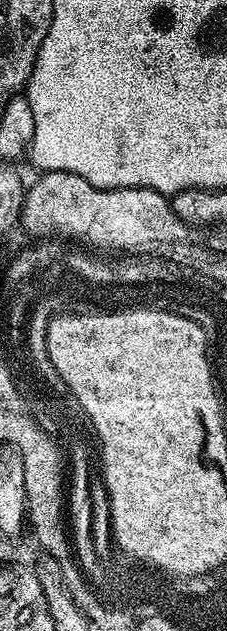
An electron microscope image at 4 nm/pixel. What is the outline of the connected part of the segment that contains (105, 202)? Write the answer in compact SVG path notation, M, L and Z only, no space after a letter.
M42 171L40 175L34 184L28 185L25 193L25 205L21 208L21 228L26 225L35 230L72 227L83 238L104 243L106 246L127 248L149 243L150 240L185 238L187 226L174 214L172 203L164 192L156 192L150 188L96 188L91 182L87 182L87 178L70 172Z

